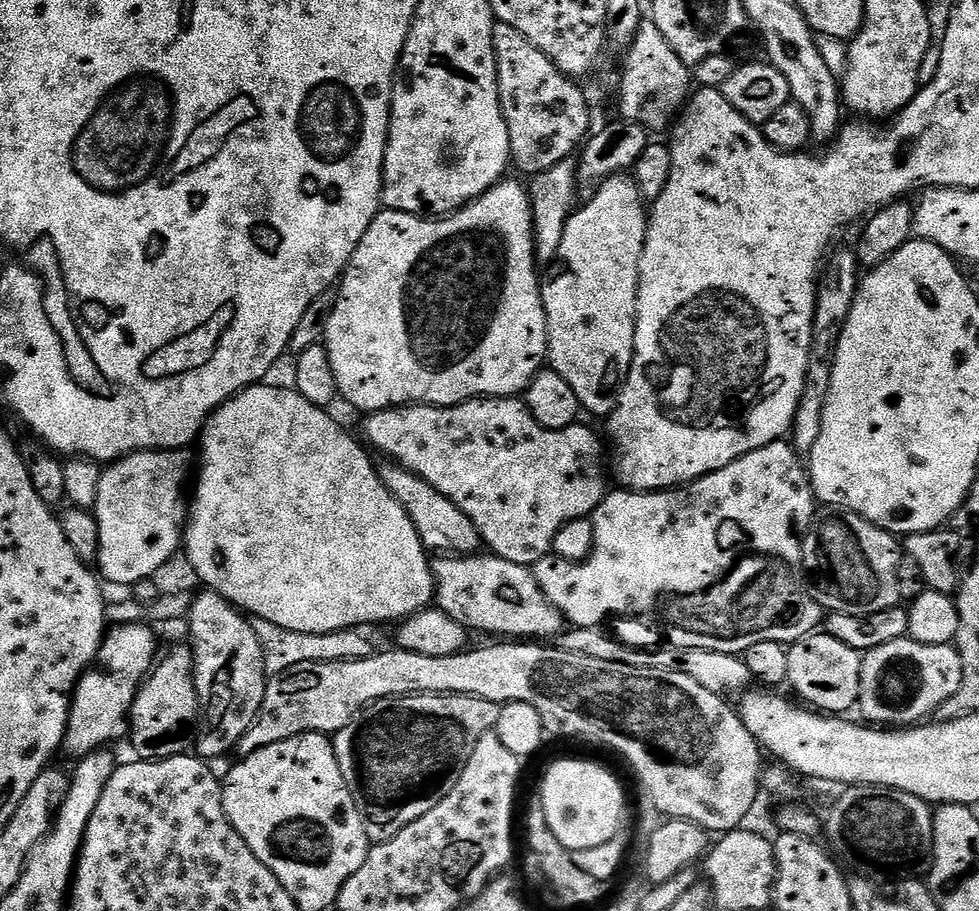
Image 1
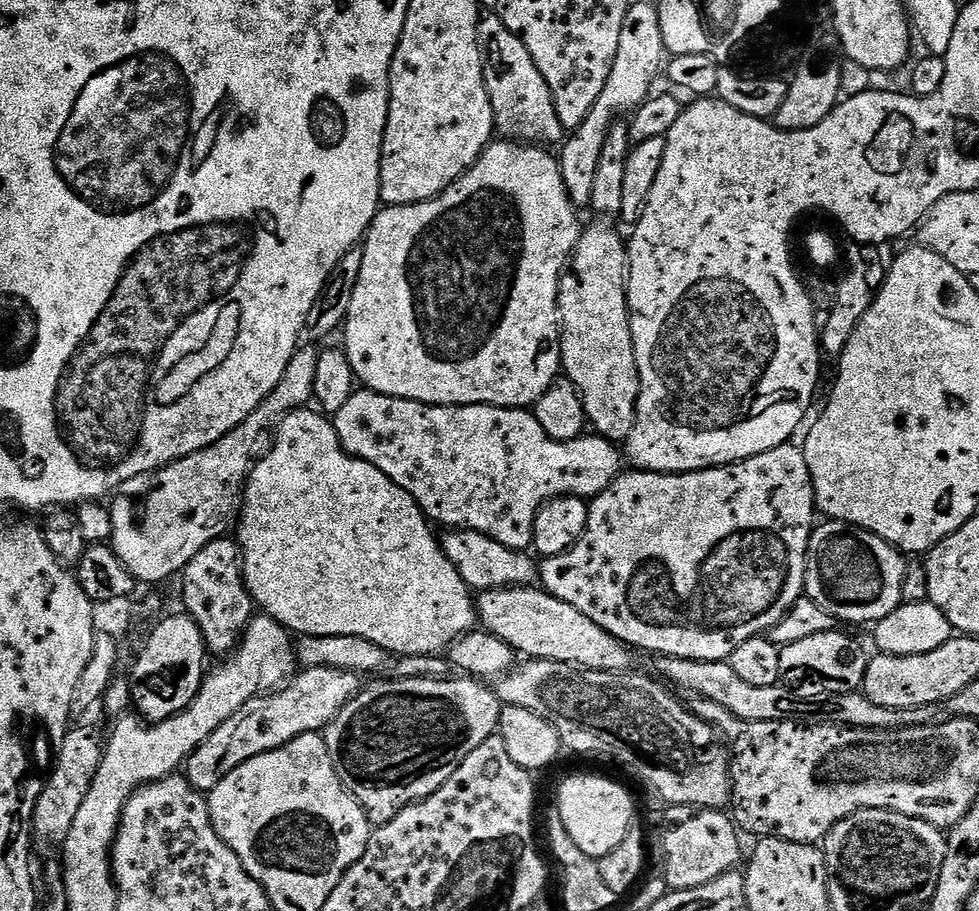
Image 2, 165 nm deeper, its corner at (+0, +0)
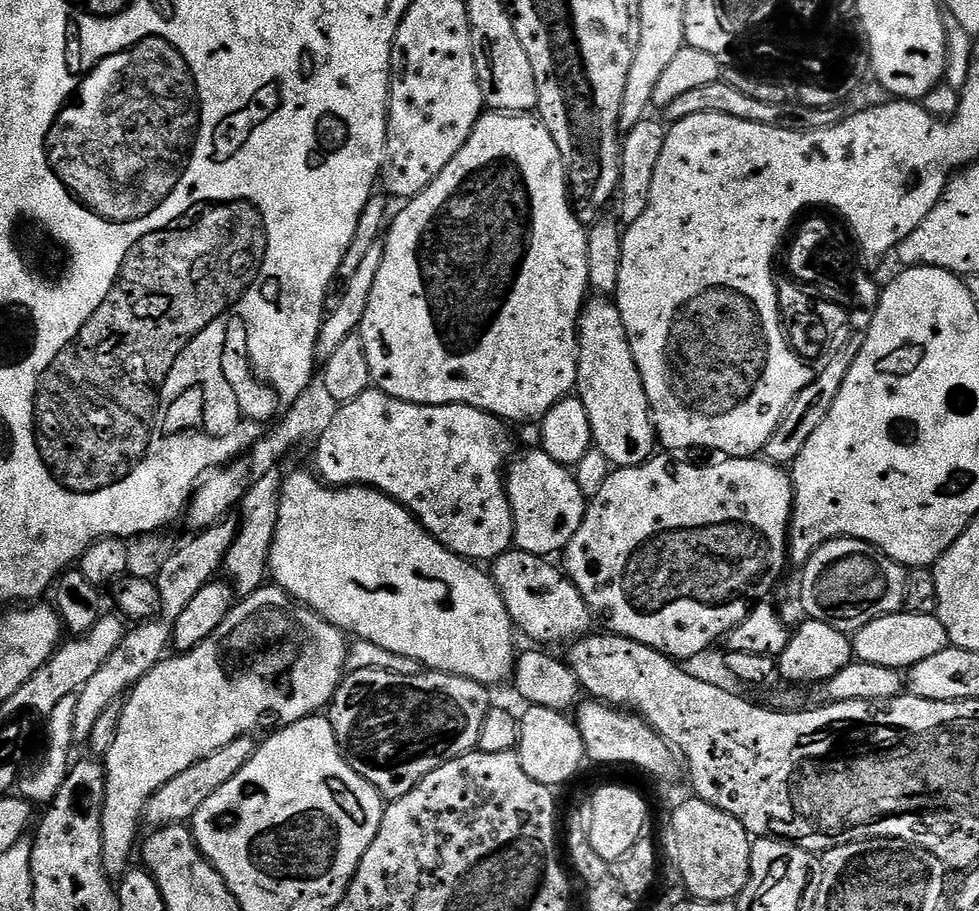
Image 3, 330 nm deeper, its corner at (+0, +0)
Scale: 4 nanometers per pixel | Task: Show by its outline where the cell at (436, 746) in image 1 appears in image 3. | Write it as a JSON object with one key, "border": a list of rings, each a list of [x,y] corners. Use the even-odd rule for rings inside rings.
{"border":[[[372,668],[358,670],[357,672],[349,671],[344,679],[341,680],[340,689],[334,694],[326,715],[334,726],[334,734],[338,738],[340,749],[346,758],[346,762],[355,772],[362,774],[362,778],[366,778],[366,782],[373,784],[385,801],[391,802],[402,798],[406,794],[410,794],[410,790],[414,790],[414,786],[418,786],[418,782],[422,782],[422,778],[426,778],[426,774],[434,774],[434,770],[438,770],[438,766],[446,766],[446,762],[473,751],[479,745],[480,735],[482,734],[482,722],[486,722],[489,711],[494,704],[494,701],[488,697],[488,692],[489,689],[485,685],[474,682],[465,676],[451,676],[449,672],[423,670],[414,677],[403,677],[401,674],[392,673],[386,669]]]}

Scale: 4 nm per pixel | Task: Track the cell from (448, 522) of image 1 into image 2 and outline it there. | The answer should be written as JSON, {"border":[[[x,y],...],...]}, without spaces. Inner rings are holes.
{"border":[[[469,528],[463,530],[448,530],[439,537],[440,548],[446,554],[446,558],[450,558],[450,562],[454,566],[454,570],[458,570],[458,574],[462,574],[462,582],[466,582],[469,589],[475,590],[477,593],[488,592],[491,588],[518,588],[521,586],[532,586],[538,580],[538,564],[534,559],[528,557],[527,551],[519,552],[510,546],[502,546],[502,542],[494,542],[494,538],[490,538],[481,532],[475,532]]]}

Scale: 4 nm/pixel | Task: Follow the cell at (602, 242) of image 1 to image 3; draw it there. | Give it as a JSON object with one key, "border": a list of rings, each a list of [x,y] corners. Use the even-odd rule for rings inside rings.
{"border":[[[608,298],[589,299],[580,314],[578,335],[580,357],[575,391],[582,406],[586,406],[586,414],[590,414],[595,451],[600,451],[616,468],[637,468],[652,459],[658,441],[642,374],[634,362],[626,326],[622,326],[622,314],[615,303]]]}

